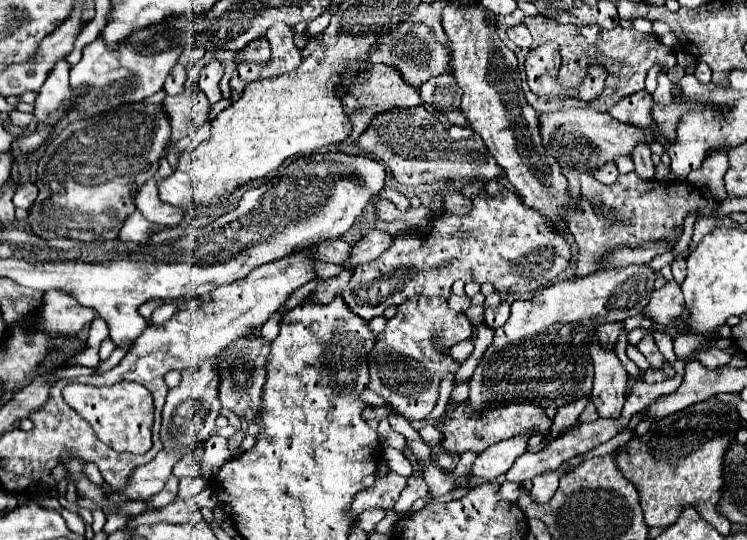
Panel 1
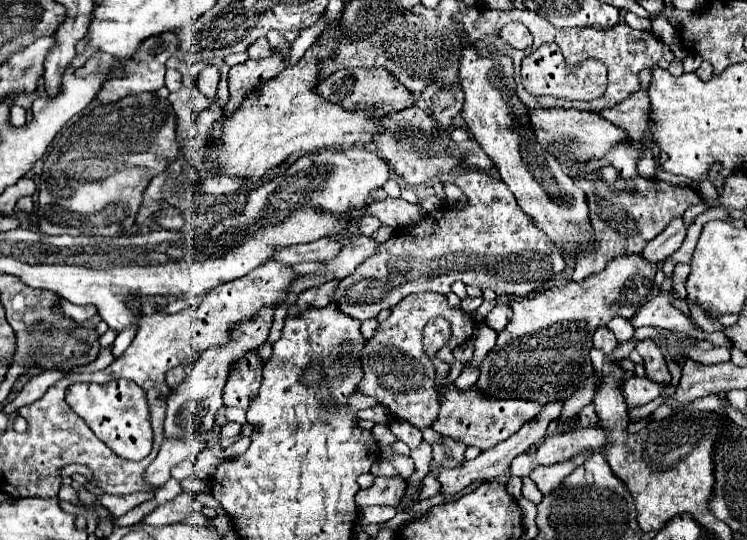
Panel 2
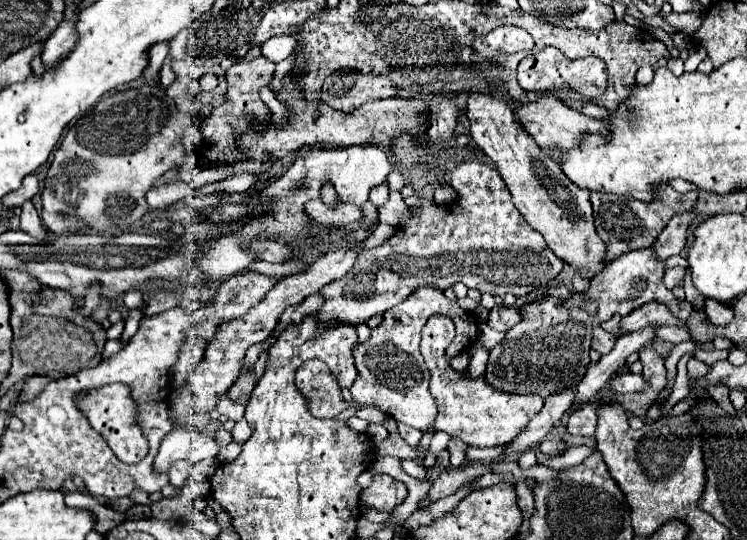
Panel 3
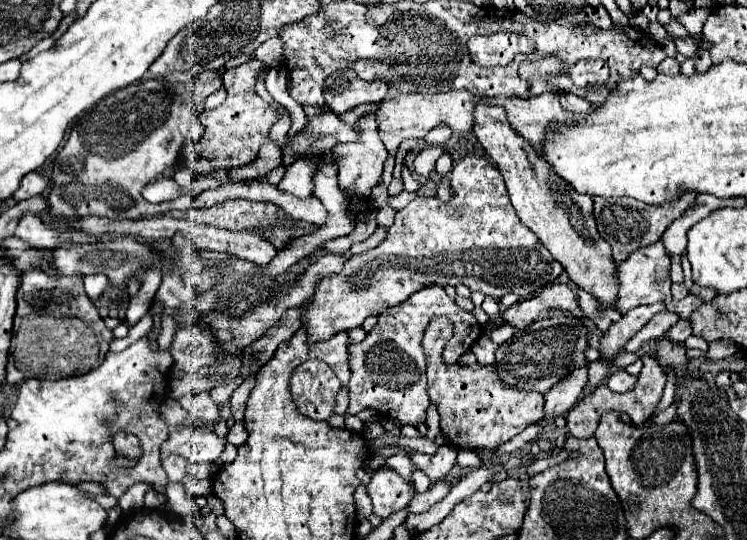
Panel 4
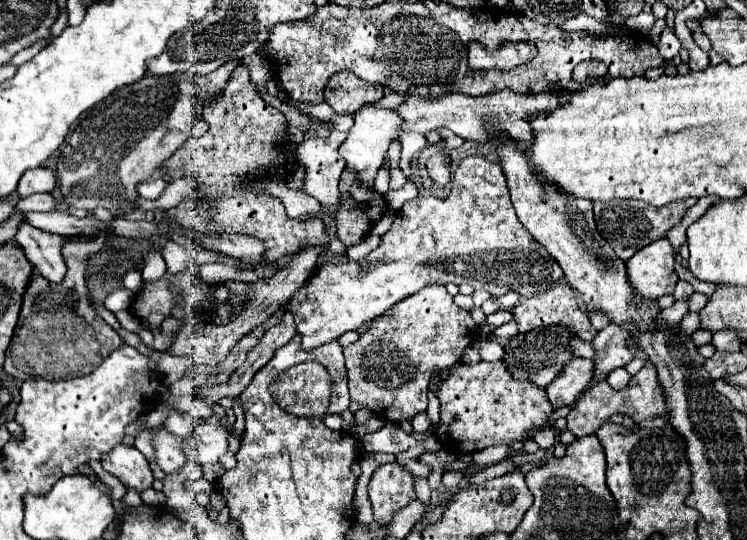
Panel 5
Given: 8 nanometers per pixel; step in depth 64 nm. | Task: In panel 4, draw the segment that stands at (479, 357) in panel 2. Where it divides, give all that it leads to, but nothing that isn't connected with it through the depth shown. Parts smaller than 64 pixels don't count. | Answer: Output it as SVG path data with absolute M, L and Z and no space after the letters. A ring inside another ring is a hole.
M504 324L504 326L500 326L500 328L492 328L492 330L488 332L488 338L490 338L492 342L500 342L500 344L502 344L502 342L506 342L514 332L516 332L516 328Z

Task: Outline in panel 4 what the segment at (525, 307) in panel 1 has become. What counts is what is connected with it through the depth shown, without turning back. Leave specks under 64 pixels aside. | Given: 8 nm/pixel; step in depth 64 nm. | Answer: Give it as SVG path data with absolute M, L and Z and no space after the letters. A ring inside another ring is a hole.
M660 242L648 246L648 248L640 248L634 254L630 254L626 260L616 264L616 280L618 280L618 298L616 302L604 304L600 306L600 312L612 308L618 310L620 314L626 314L628 310L642 306L642 304L654 304L654 302L665 302L666 308L670 311L676 312L680 319L688 319L692 312L699 308L703 300L698 297L689 297L689 301L677 301L671 296L671 282L668 280L668 270L670 270L670 256L666 254L664 246ZM550 308L546 316L538 318L524 330L518 330L508 342L500 344L496 350L494 368L500 380L516 390L536 390L540 394L546 394L554 384L562 382L572 370L584 368L588 364L586 360L586 348L588 348L588 328L586 324L560 308Z

